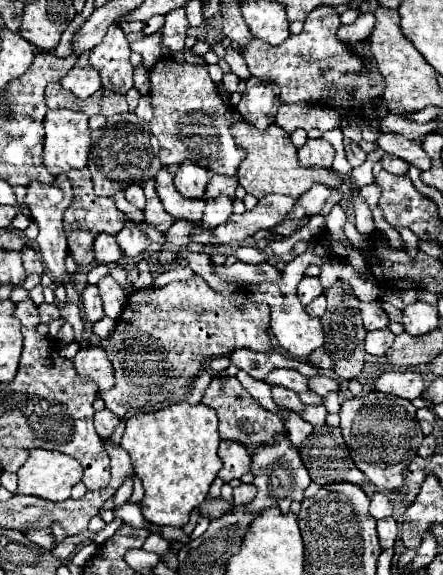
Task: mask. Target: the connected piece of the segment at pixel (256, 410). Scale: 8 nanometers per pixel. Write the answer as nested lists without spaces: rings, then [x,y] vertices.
[[[213,376],[201,402],[217,412],[219,436],[225,440],[237,440],[237,442],[245,444],[249,450],[253,450],[255,446],[259,446],[267,440],[273,440],[273,436],[277,432],[285,432],[285,422],[281,420],[281,416],[265,410],[257,400],[253,400],[237,378],[219,380],[219,376]]]

